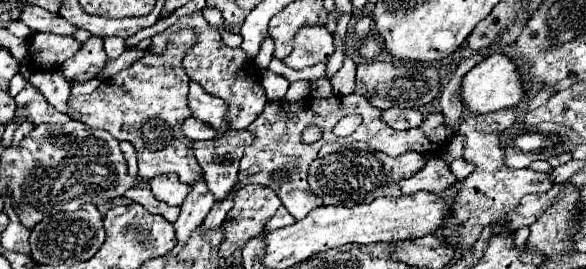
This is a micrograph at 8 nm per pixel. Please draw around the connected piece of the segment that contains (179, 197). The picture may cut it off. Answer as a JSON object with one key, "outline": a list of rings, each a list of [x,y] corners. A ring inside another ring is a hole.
{"outline":[[[159,174],[157,178],[151,178],[149,188],[153,190],[157,200],[163,200],[171,206],[181,206],[181,202],[185,202],[191,190],[191,186],[179,182],[175,174]]]}

